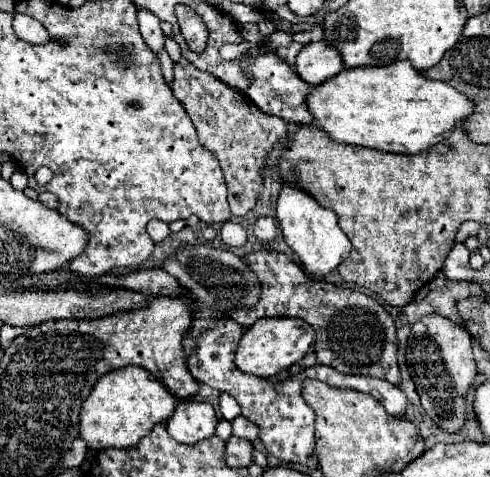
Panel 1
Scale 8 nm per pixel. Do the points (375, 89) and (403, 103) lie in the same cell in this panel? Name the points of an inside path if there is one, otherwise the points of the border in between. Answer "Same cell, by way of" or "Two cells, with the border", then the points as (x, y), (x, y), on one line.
Same cell, by way of (387, 103)

